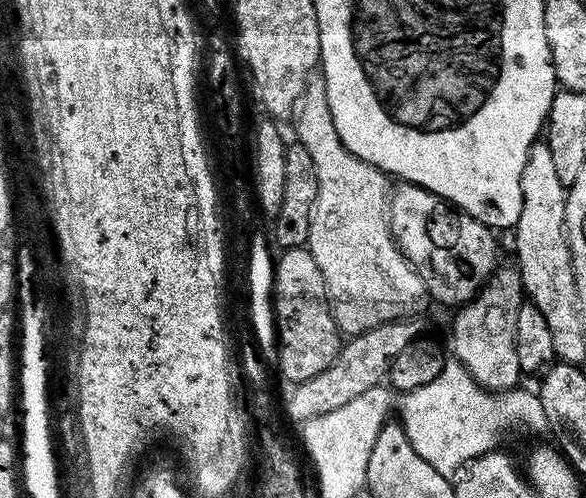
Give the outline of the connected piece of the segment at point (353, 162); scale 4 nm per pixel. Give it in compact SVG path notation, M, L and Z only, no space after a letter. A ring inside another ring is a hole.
M309 78L308 85L304 88L304 97L299 100L295 119L295 138L306 145L306 149L310 149L310 157L314 157L314 173L318 177L318 193L310 213L310 233L306 246L314 261L318 261L318 269L322 269L337 327L345 336L353 337L380 323L415 316L419 312L416 310L419 309L420 302L426 299L424 278L409 263L392 238L392 230L388 224L389 176L374 165L354 157L354 153L344 148L330 117L323 78Z

